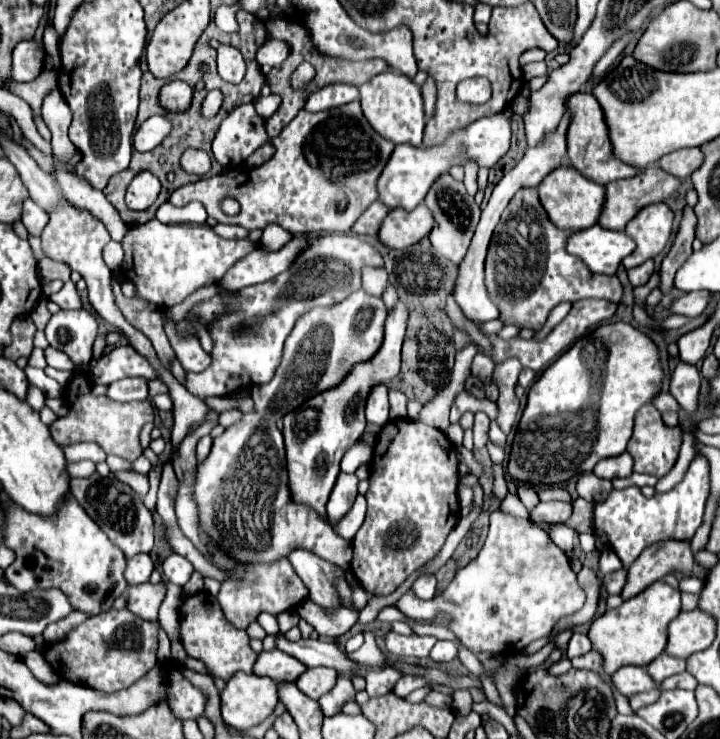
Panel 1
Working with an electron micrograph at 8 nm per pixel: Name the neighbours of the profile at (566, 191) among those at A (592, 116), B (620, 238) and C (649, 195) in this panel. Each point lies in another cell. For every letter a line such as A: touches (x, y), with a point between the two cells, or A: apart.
A: touches (583, 174)
B: touches (585, 228)
C: touches (603, 203)

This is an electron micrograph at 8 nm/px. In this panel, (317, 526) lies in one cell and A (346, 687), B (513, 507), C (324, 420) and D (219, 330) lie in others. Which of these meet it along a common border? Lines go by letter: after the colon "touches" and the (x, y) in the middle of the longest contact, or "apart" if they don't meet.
A: apart
B: apart
C: touches (348, 373)
D: touches (291, 332)

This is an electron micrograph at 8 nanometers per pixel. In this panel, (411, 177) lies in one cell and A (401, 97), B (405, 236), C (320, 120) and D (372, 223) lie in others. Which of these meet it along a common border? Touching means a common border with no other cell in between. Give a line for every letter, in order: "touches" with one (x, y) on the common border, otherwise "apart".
A: touches (408, 144)
B: touches (406, 209)
C: touches (381, 172)
D: touches (383, 204)

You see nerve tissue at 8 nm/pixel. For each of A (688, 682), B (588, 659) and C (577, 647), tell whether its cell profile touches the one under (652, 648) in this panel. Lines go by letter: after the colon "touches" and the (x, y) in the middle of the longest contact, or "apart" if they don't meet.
A: apart
B: touches (601, 662)
C: touches (589, 641)

